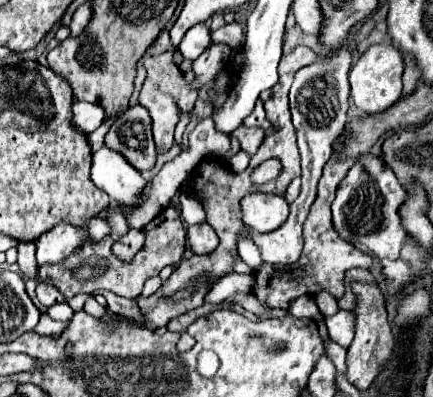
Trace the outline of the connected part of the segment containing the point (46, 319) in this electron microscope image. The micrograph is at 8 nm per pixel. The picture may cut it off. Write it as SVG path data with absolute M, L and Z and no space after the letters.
M42 314L40 320L38 320L38 324L34 326L34 332L38 332L40 336L54 338L54 336L62 336L62 332L66 328L68 328L68 322L56 322L48 314Z

